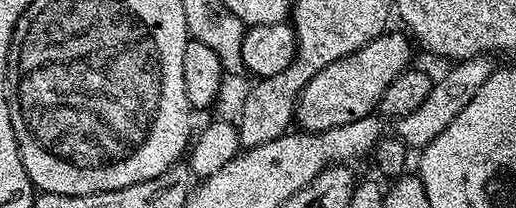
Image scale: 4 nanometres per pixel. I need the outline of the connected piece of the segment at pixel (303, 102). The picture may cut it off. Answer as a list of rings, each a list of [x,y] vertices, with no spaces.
[[[387,30],[380,37],[368,41],[368,45],[356,49],[356,53],[340,57],[340,61],[332,61],[328,69],[320,69],[320,73],[316,73],[316,77],[312,77],[312,81],[308,81],[298,94],[297,126],[302,126],[299,128],[303,132],[327,131],[375,114],[384,97],[384,89],[396,81],[401,71],[411,66],[411,40],[399,31]]]

